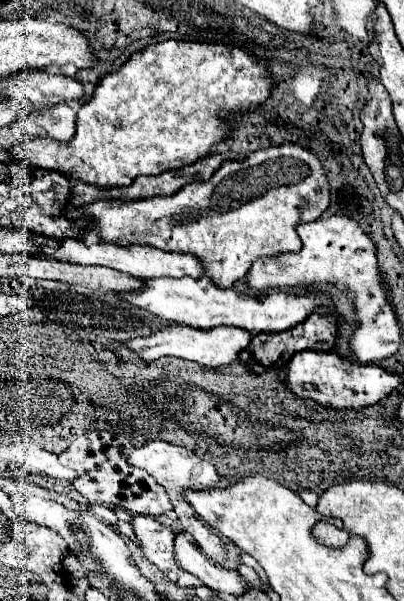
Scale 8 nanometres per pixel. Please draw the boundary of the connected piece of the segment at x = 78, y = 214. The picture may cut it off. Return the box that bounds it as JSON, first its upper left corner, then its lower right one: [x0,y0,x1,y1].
[67,142,329,288]

